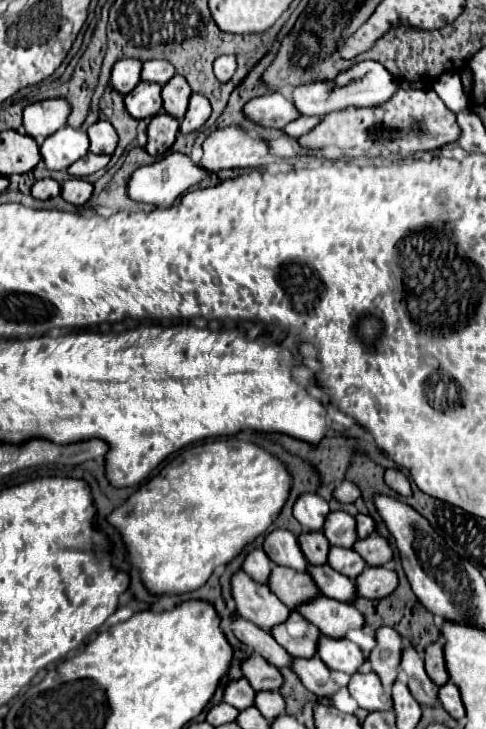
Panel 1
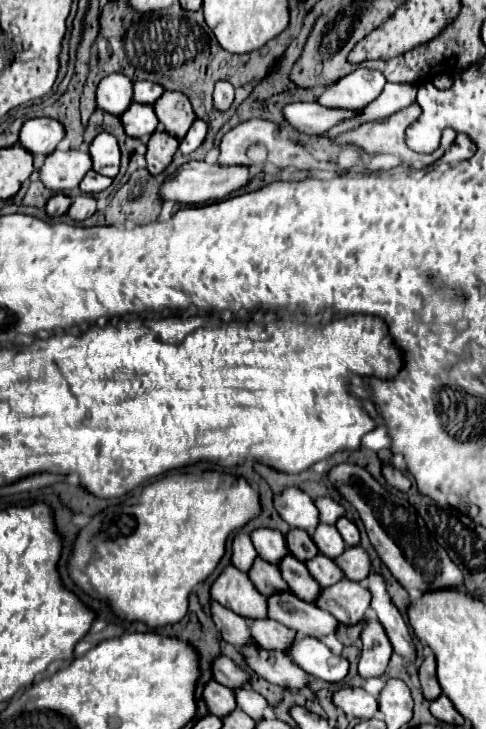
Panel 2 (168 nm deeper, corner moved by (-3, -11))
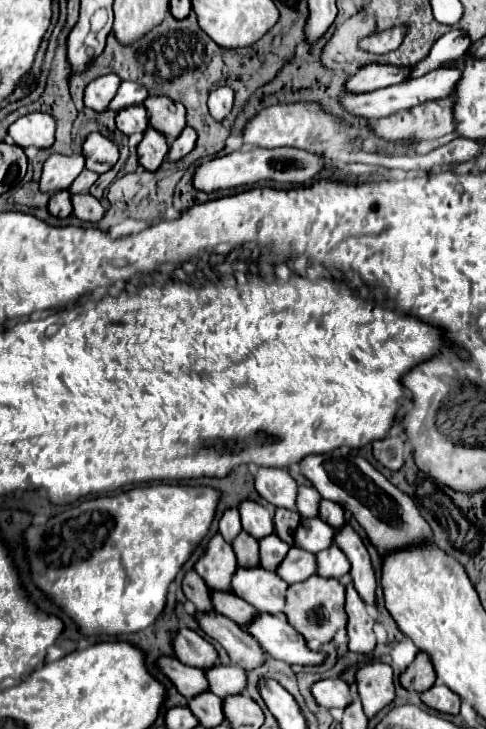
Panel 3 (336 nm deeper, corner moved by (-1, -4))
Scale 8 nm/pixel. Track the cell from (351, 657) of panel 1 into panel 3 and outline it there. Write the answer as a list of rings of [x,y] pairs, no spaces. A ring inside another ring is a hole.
[[[258,613],[250,623],[246,623],[246,631],[270,657],[286,661],[288,665],[320,665],[326,659],[324,653],[310,651],[304,637],[280,615]]]

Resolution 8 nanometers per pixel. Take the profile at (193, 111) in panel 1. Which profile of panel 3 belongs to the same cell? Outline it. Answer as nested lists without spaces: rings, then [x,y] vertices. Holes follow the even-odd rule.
[[[186,127],[180,137],[170,145],[170,151],[168,151],[168,161],[178,161],[182,159],[184,155],[188,155],[196,145],[196,131],[192,127]]]

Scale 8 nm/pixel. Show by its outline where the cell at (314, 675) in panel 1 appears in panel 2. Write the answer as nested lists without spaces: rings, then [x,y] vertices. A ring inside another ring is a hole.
[[[244,646],[242,654],[248,660],[250,670],[260,674],[272,684],[284,686],[284,688],[310,688],[310,682],[314,680],[308,676],[308,672],[296,668],[296,662],[290,660],[284,652],[270,652],[264,648],[254,648],[254,646]]]

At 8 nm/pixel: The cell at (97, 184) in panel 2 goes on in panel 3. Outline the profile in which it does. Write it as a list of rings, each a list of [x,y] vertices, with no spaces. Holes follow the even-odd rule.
[[[84,169],[76,179],[74,179],[74,185],[70,185],[70,193],[76,195],[76,193],[86,193],[90,189],[90,185],[98,179],[98,173],[92,173],[88,169]]]

